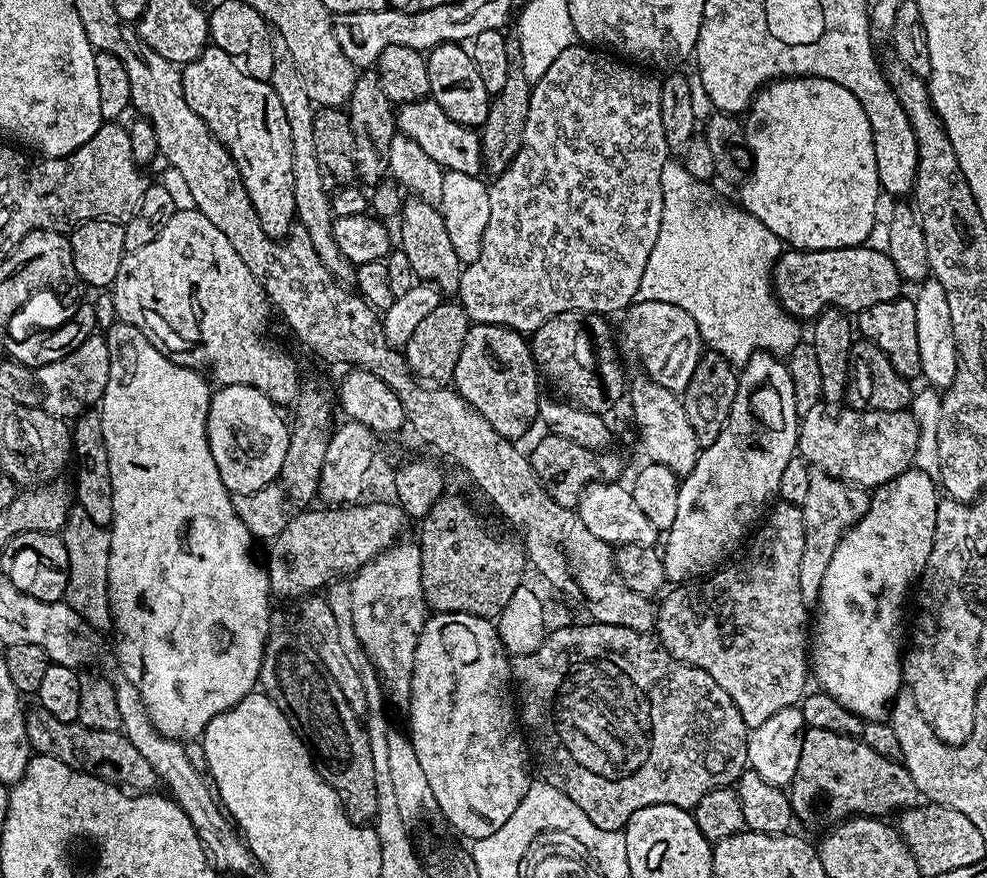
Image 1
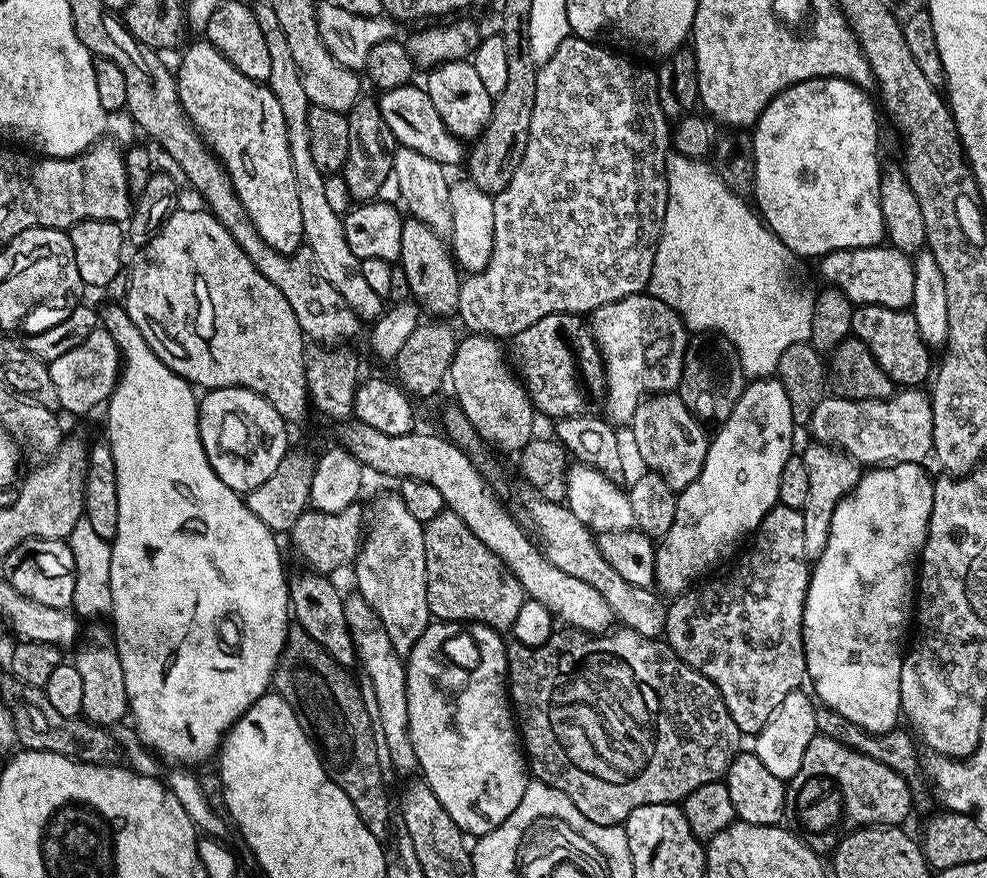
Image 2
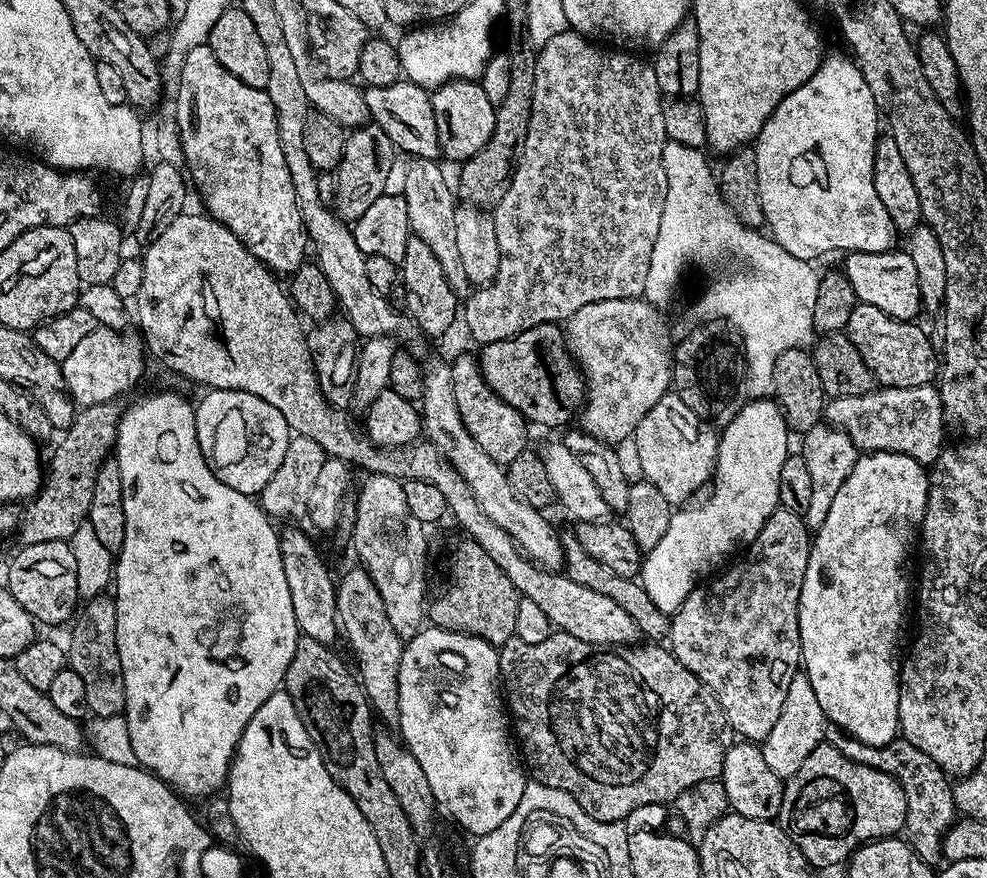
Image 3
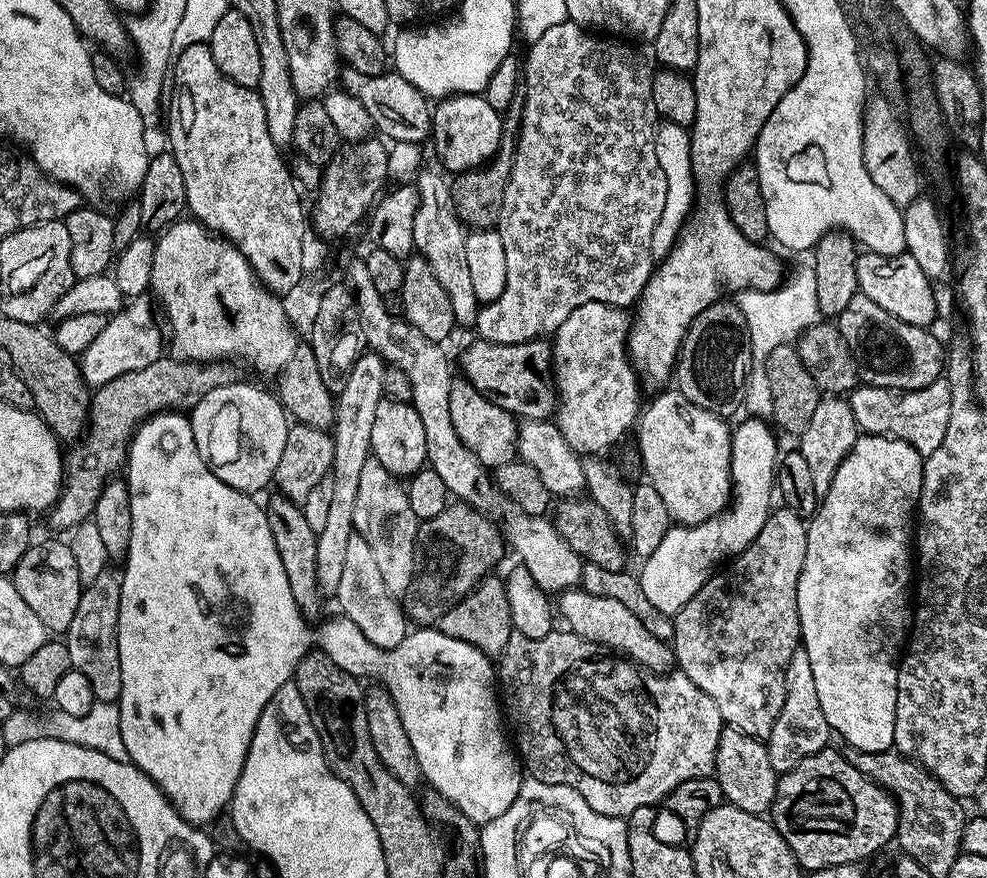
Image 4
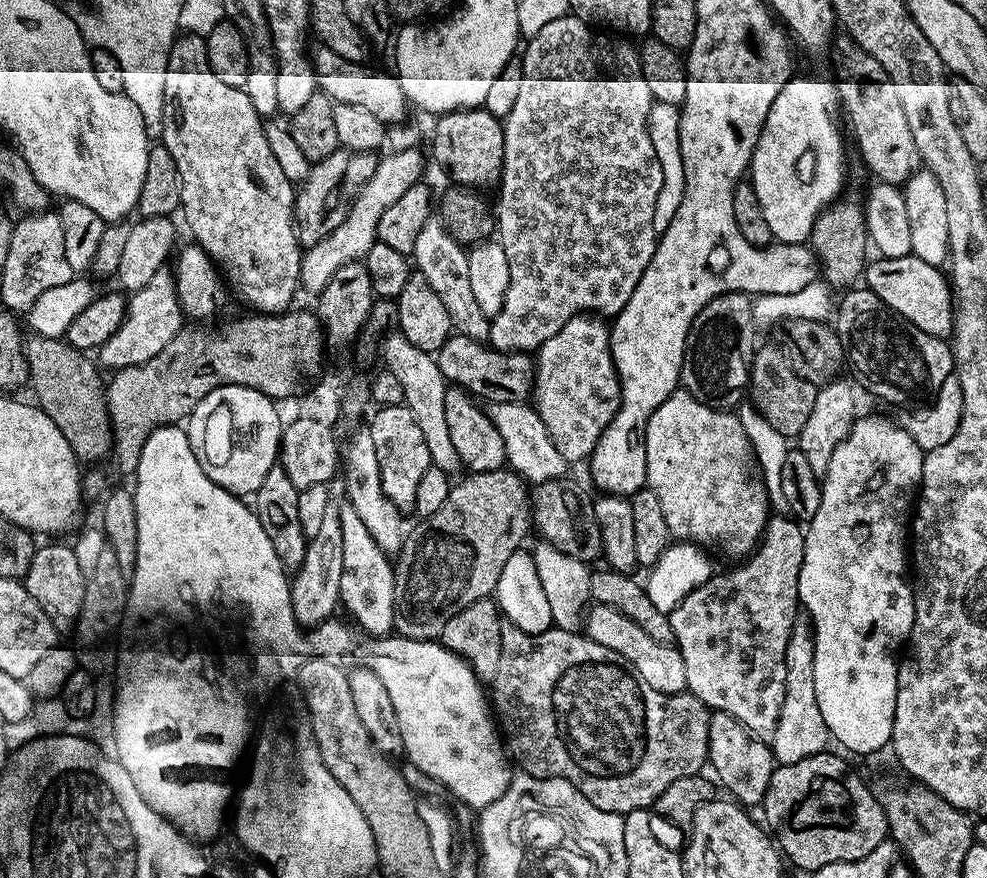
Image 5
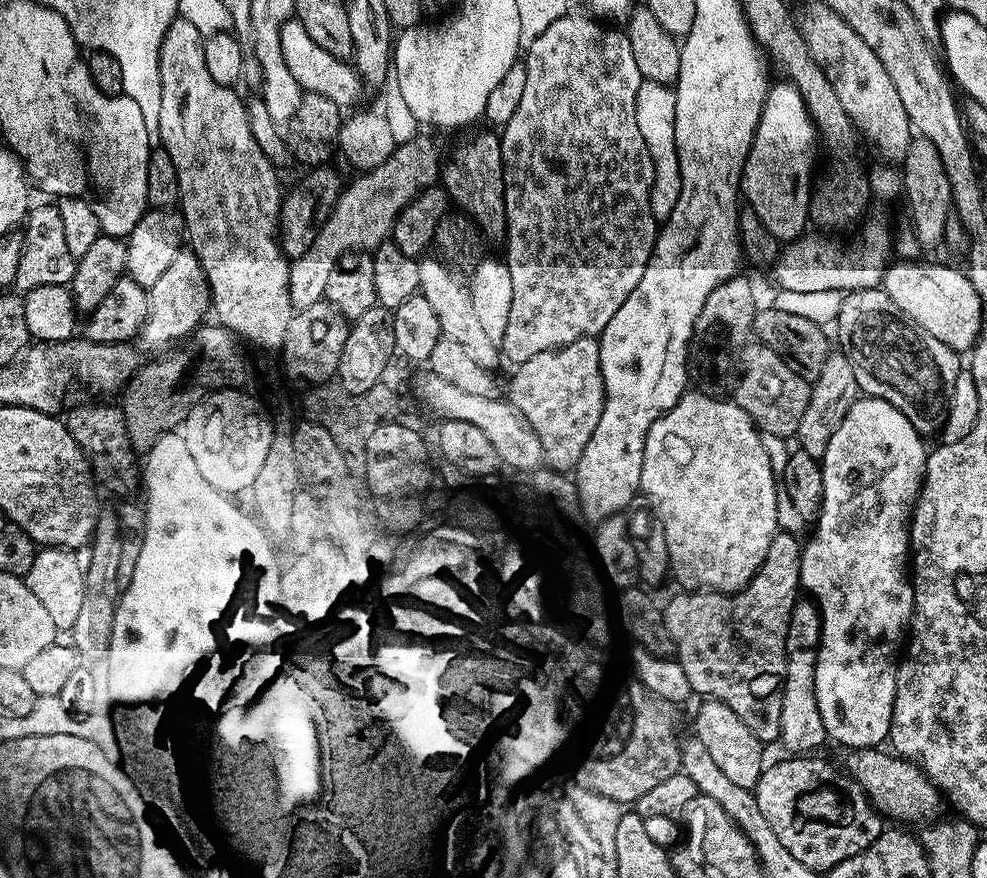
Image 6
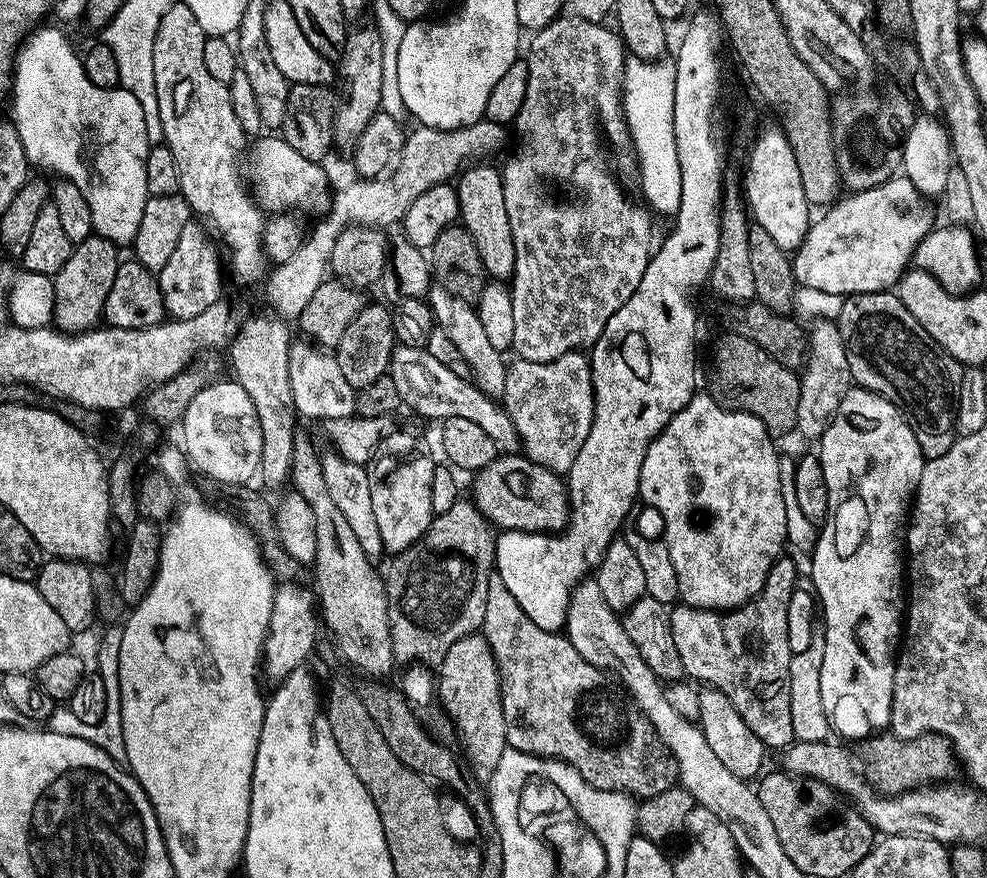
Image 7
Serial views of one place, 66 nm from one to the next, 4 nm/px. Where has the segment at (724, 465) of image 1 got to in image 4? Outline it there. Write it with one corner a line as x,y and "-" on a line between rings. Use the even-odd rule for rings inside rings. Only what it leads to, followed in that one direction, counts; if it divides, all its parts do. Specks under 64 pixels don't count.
744,420
735,425
732,434
732,499
727,509
699,524
676,524
669,528
658,550
641,563
644,565
638,571
638,579
642,591
655,608
662,610
662,614
675,617
721,565
746,551
750,542
758,538
762,522
766,522
774,507
772,496
774,500
776,488
777,433
769,428
760,420

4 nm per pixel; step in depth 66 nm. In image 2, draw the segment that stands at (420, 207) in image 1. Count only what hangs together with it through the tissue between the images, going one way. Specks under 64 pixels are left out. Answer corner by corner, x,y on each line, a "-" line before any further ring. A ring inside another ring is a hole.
413,218
404,220
398,266
404,272
411,299
429,317
452,318
457,315
462,272
457,267
446,240
425,222

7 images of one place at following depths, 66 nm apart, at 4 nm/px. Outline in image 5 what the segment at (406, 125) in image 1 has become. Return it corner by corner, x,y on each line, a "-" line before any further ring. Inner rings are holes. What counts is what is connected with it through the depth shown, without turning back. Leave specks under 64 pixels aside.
323,46
317,47
317,52
314,51
310,56
310,63
316,69
316,82
319,91
324,92
332,97
337,104
349,104
350,106
362,106
365,110
370,110
370,114
374,114
386,126
401,125
409,119
408,111
410,105
408,95
402,90
400,85
400,77
388,72
371,72
368,66
364,64
352,64
346,58
342,58
338,54
334,54
334,50

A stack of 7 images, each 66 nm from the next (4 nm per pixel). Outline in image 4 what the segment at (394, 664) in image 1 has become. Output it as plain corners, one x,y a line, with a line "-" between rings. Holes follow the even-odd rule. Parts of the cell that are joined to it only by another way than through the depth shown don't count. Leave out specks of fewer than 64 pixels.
374,458
362,466
358,481
358,494
354,494
354,532
362,537
374,554
382,582
391,596
403,597
414,574
414,546
421,521
416,519
405,485

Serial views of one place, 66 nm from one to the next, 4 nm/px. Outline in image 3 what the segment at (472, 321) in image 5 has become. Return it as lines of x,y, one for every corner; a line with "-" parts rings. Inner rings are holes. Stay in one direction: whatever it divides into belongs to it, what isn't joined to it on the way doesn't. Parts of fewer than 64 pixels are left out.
415,157
408,162
403,192
407,208
407,222
409,231
426,242
430,250
437,255
443,276
450,283
451,289
458,296
464,296
469,293
472,285
466,278
459,249
457,249
455,210
458,202
453,187
451,190
440,166
437,161
420,157

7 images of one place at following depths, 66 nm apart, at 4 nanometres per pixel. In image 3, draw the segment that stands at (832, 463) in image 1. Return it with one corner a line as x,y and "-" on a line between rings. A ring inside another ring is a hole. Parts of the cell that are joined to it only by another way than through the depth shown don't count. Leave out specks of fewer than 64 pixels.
932,384
909,388
877,387
861,396
838,396
824,405
823,419
834,428
841,428
857,449
864,452
898,452
931,466
945,447
944,407
939,387

